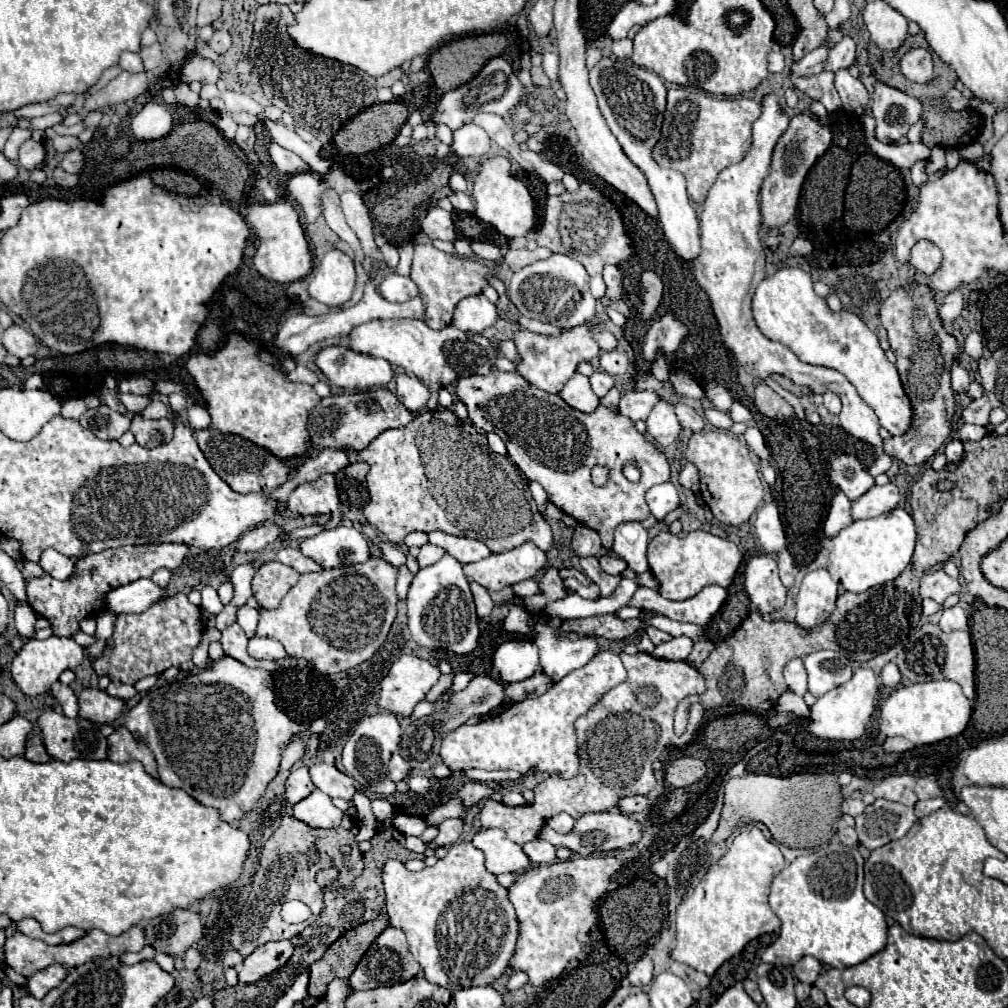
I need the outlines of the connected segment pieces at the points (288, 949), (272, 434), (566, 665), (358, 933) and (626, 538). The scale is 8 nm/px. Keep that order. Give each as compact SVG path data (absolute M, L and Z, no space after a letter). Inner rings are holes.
M290 940L268 942L264 946L258 946L240 964L240 970L238 970L240 984L254 984L260 978L272 974L274 970L278 970L280 966L284 966L288 962L288 958L292 956L292 952L294 952L294 946L292 946Z
M232 334L226 346L220 348L216 354L192 354L186 368L194 378L202 398L208 404L208 412L212 416L210 428L220 432L240 434L242 438L248 438L258 446L272 450L272 454L280 454L280 458L292 458L312 448L306 422L308 422L308 412L320 402L320 396L308 384L288 382L280 362L274 358L274 354L268 354L268 350L264 350L262 346L248 342L240 334Z
M540 618L536 624L536 646L540 650L540 668L554 682L562 680L576 668L588 664L598 652L600 644L594 636L582 636L570 640L550 626L548 618Z
M382 912L376 920L372 920L372 922L364 922L364 924L360 924L356 930L348 930L348 934L340 936L340 938L326 950L324 958L320 958L318 962L314 962L314 964L310 966L308 996L318 996L318 998L322 998L322 996L326 994L328 984L330 984L334 978L338 978L338 980L348 980L350 974L354 972L356 964L360 962L360 958L362 958L364 952L368 950L368 946L380 936L380 932L382 932L386 926L388 926L388 916Z
M624 522L614 532L614 546L612 550L626 560L626 564L638 575L648 571L648 532L642 528L640 522Z

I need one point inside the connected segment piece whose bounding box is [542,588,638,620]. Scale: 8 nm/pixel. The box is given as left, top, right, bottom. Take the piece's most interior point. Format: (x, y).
(572, 606)

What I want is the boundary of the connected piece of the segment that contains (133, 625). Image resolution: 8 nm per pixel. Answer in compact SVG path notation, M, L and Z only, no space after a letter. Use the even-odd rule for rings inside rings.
M178 592L164 602L152 604L140 614L120 614L114 622L110 648L106 648L100 658L92 658L92 668L98 676L108 674L112 680L124 684L136 684L140 678L160 674L170 666L194 670L196 666L192 664L192 650L200 644L202 634L202 608L194 606L186 594Z

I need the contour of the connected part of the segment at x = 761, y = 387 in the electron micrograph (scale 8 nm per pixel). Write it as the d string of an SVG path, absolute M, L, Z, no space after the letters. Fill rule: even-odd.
M758 384L756 386L756 396L754 396L754 404L756 408L768 416L768 418L774 418L774 420L784 420L784 418L790 418L794 414L792 406L782 398L778 396L768 384Z

